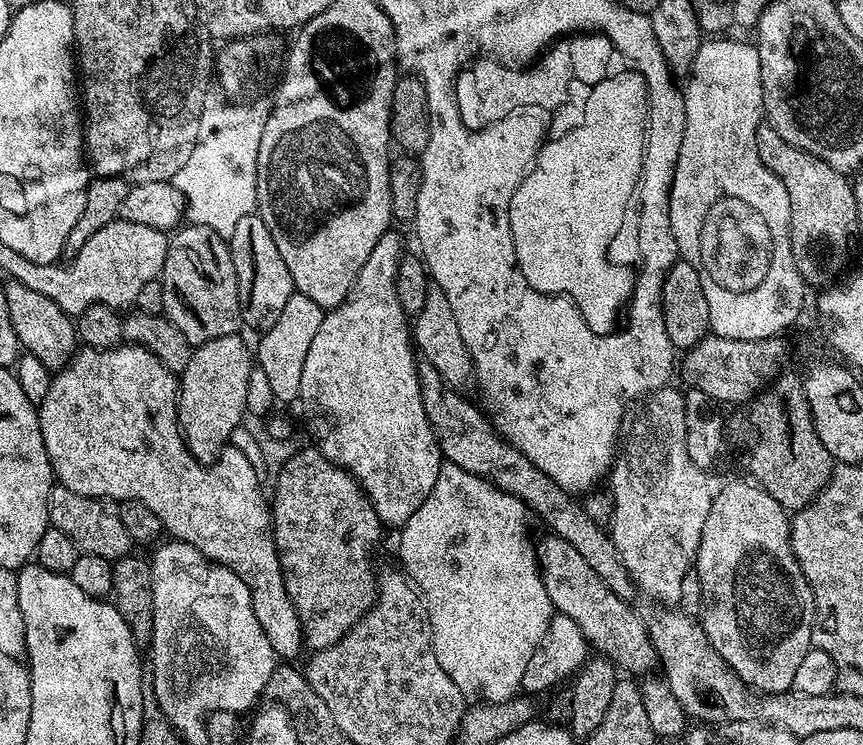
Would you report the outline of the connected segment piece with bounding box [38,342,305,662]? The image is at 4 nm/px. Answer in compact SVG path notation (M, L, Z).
M121 342L115 348L81 347L76 355L72 357L71 362L53 375L52 381L50 382L50 390L46 390L46 398L42 398L42 402L38 405L42 442L46 446L48 461L52 463L53 477L58 481L59 487L65 488L66 490L74 490L74 494L98 496L101 500L110 500L113 502L122 500L146 502L146 506L150 506L150 510L154 510L154 514L158 514L161 529L171 539L181 540L190 546L194 546L194 550L201 552L206 559L226 566L231 572L238 574L238 578L242 578L242 582L246 582L246 586L252 591L254 614L258 618L262 630L266 630L266 638L270 638L270 646L281 661L295 661L297 659L295 656L299 654L300 648L303 649L305 647L304 635L300 629L298 614L294 610L294 602L290 602L290 594L286 594L286 582L282 574L282 566L278 558L276 543L272 537L272 510L269 501L266 499L265 489L260 486L257 475L254 474L254 467L251 466L245 454L242 454L242 450L238 448L233 446L224 447L220 451L218 459L213 464L202 464L199 460L194 459L190 454L190 450L184 444L184 434L180 430L179 420L176 419L177 403L177 373L171 372L166 366L162 366L160 359L150 349L131 342Z

